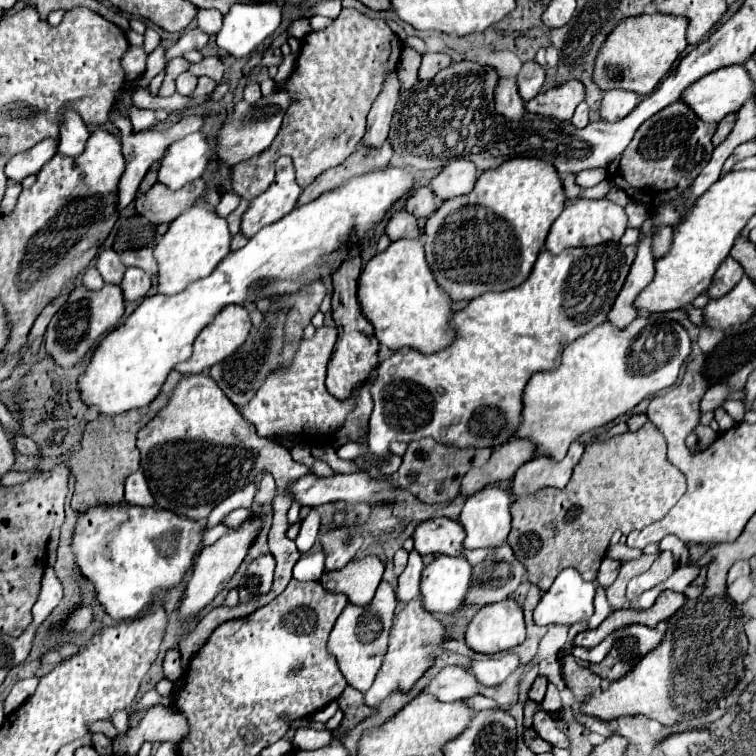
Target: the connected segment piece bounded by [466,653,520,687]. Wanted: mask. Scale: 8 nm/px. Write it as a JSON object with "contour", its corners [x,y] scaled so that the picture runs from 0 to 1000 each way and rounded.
{"contour":[[[669,864],[661,872],[643,872],[643,874],[624,874],[624,880],[619,880],[619,890],[624,890],[630,896],[632,903],[651,909],[664,903],[675,890],[680,890],[685,885],[685,869],[680,864]]]}

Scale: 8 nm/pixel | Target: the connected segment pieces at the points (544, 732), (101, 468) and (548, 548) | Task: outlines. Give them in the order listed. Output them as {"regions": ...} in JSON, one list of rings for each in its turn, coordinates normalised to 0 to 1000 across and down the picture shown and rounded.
{"regions":[[[[709,940],[704,962],[728,985],[733,985],[733,988],[751,988],[751,975],[735,962],[733,946],[728,946],[722,940]]],[[[201,530],[193,541],[175,541],[159,549],[132,549],[119,557],[108,575],[108,594],[93,604],[87,618],[101,631],[101,647],[95,655],[95,673],[101,679],[114,676],[127,665],[159,665],[164,663],[164,634],[183,623],[185,599],[180,594],[180,573],[212,544],[214,530]]],[[[854,557],[854,560],[852,560],[844,570],[839,570],[839,573],[823,573],[823,575],[815,575],[815,578],[799,583],[799,586],[780,586],[780,589],[775,589],[775,597],[772,597],[767,612],[762,615],[762,620],[759,620],[759,626],[757,626],[757,631],[754,631],[754,639],[751,639],[746,647],[720,647],[720,649],[714,649],[714,655],[701,655],[701,657],[683,660],[683,663],[677,665],[677,673],[675,673],[675,676],[677,676],[677,702],[675,702],[675,708],[672,708],[672,721],[677,724],[683,739],[696,750],[698,769],[701,769],[704,774],[709,774],[712,779],[717,779],[717,782],[725,782],[728,774],[733,771],[735,761],[738,761],[743,753],[749,753],[749,750],[759,750],[759,753],[770,761],[772,769],[788,769],[791,750],[794,750],[794,745],[796,745],[796,739],[799,739],[799,734],[802,734],[802,726],[804,726],[804,718],[807,718],[810,705],[812,705],[815,700],[820,700],[823,705],[833,705],[833,702],[839,702],[839,700],[849,700],[849,697],[854,697],[854,694],[862,694],[865,689],[876,687],[876,684],[886,676],[886,671],[892,671],[892,665],[897,665],[897,660],[905,655],[905,649],[907,649],[907,634],[905,634],[905,628],[881,607],[881,583],[878,583],[878,578],[873,575],[873,570],[870,570],[860,557]]]]}

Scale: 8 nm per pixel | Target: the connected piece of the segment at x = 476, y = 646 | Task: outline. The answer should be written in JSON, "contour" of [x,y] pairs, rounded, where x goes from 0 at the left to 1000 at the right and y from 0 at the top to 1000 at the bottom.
{"contour":[[[667,792],[632,806],[616,835],[616,851],[630,864],[661,864],[688,853],[696,843],[693,811],[680,792]]]}

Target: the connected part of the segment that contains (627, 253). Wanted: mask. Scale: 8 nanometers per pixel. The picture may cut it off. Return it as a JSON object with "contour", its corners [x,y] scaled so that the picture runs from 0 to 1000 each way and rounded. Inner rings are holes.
{"contour":[[[796,321],[775,329],[754,329],[741,337],[717,332],[693,377],[667,388],[640,388],[598,417],[601,451],[587,464],[563,470],[550,462],[529,462],[516,475],[505,478],[489,512],[495,528],[487,567],[489,602],[511,607],[519,583],[542,586],[561,578],[606,591],[659,591],[672,583],[688,562],[693,509],[706,493],[735,488],[751,454],[802,425],[836,353],[841,327],[844,324],[825,327],[820,321]]]}

